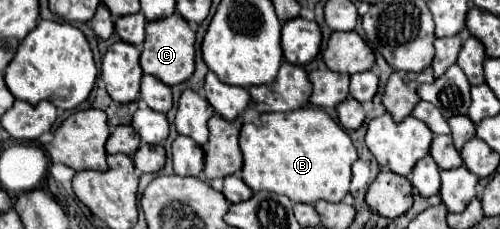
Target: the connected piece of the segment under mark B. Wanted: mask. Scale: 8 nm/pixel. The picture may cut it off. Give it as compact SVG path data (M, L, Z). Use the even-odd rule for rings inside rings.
M298 109L292 113L264 113L254 123L244 123L240 133L240 149L244 155L242 179L254 191L272 191L290 197L294 203L316 203L318 199L338 203L348 195L352 179L352 163L358 159L356 147L348 133L322 109Z

